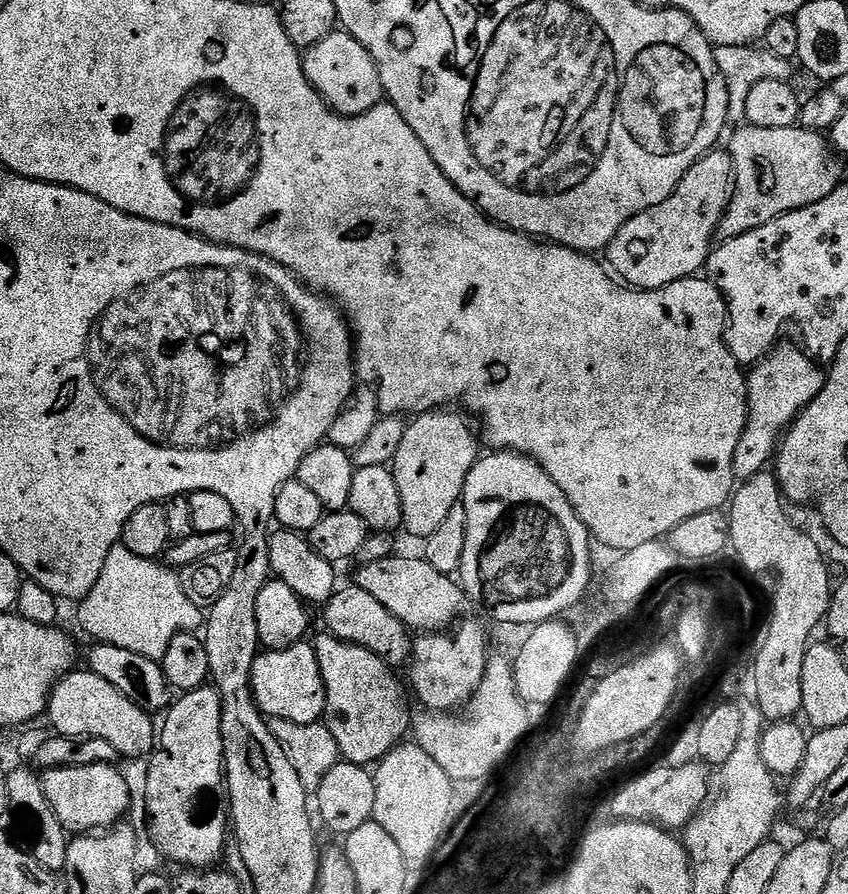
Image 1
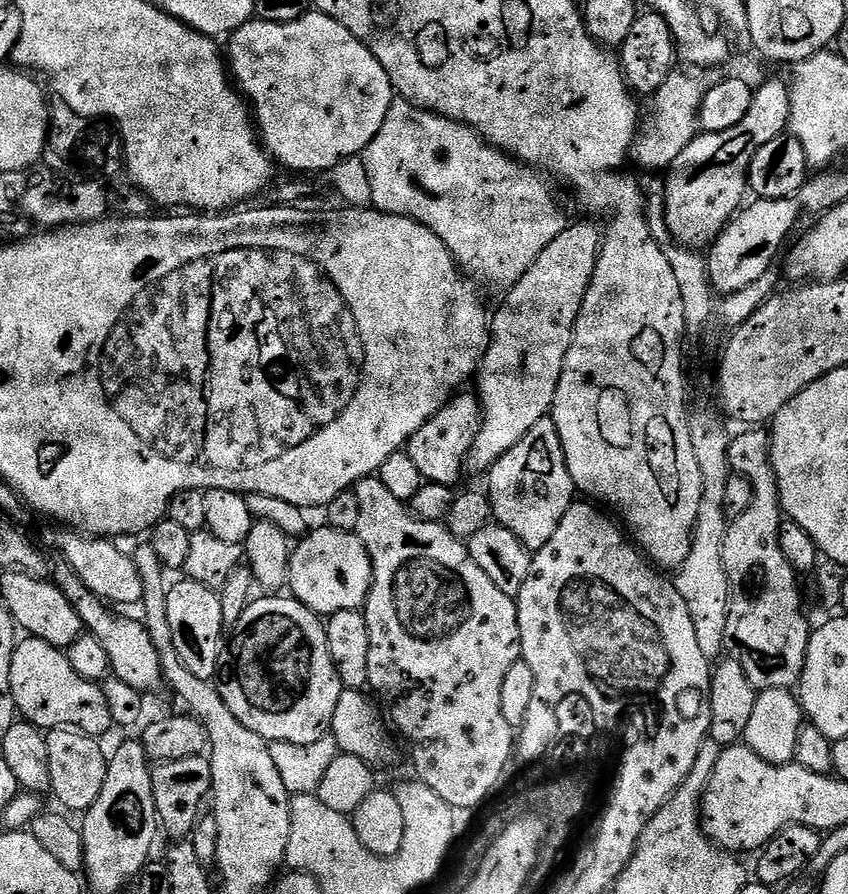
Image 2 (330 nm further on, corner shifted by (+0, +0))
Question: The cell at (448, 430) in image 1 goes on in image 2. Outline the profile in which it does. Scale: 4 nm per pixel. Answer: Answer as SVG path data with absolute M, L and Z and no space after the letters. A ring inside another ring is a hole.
M569 223L567 228L538 254L534 266L518 278L518 282L507 289L508 297L490 320L488 349L480 359L480 367L474 377L475 391L478 393L482 423L476 440L468 455L467 467L481 474L487 473L543 416L549 415L554 402L554 394L558 390L558 382L562 374L562 366L566 362L566 350L570 350L570 342L574 334L574 322L578 318L578 310L582 310L582 302L586 298L586 290L594 278L594 266L600 257L601 229L592 224Z

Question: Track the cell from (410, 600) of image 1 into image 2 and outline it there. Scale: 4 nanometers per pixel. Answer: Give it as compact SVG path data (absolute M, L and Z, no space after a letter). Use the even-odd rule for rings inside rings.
M313 527L293 547L287 587L295 599L321 618L333 616L338 610L363 609L372 585L372 563L366 546L355 532L323 527Z

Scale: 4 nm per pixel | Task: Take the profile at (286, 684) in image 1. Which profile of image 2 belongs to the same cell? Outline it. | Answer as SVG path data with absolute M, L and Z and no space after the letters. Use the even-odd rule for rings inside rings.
M264 594L261 600L256 598L249 603L245 612L239 618L234 631L236 645L232 648L232 669L229 670L228 676L222 677L223 675L221 675L219 677L219 680L221 680L218 680L218 687L222 702L226 702L226 706L230 706L230 714L234 714L234 718L238 718L238 722L242 722L242 726L254 730L254 734L258 734L263 740L269 742L294 742L294 746L310 746L310 742L318 742L323 736L331 733L334 710L338 710L338 698L346 689L341 684L338 678L338 670L330 658L330 646L326 642L326 634L324 633L325 621L317 616L315 612L309 610L302 601L288 594L285 594L285 596L280 595L284 594Z

